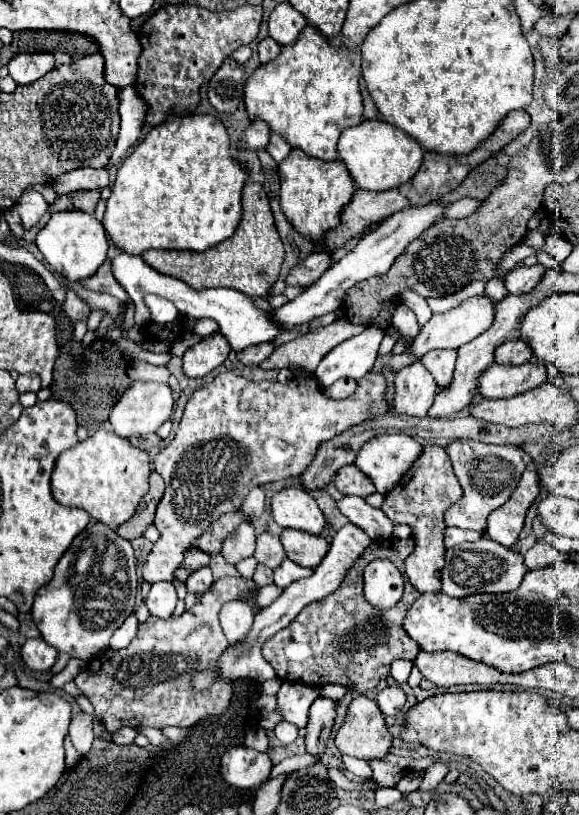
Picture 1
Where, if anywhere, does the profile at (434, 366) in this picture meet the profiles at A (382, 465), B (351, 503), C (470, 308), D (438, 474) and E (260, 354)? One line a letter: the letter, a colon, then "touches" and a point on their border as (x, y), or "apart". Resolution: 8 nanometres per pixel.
A: apart
B: apart
C: touches (437, 348)
D: apart
E: apart

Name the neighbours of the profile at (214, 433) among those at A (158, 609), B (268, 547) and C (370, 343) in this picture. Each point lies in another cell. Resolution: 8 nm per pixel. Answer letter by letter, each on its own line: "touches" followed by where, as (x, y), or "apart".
A: touches (163, 580)
B: apart
C: touches (317, 380)

